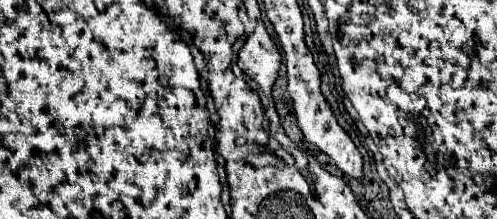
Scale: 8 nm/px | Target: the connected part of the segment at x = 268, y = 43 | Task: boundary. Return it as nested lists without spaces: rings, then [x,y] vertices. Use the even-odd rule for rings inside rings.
[[[258,25],[256,31],[248,35],[238,53],[237,65],[250,79],[256,81],[266,97],[272,95],[272,85],[278,79],[282,55],[264,25]]]

